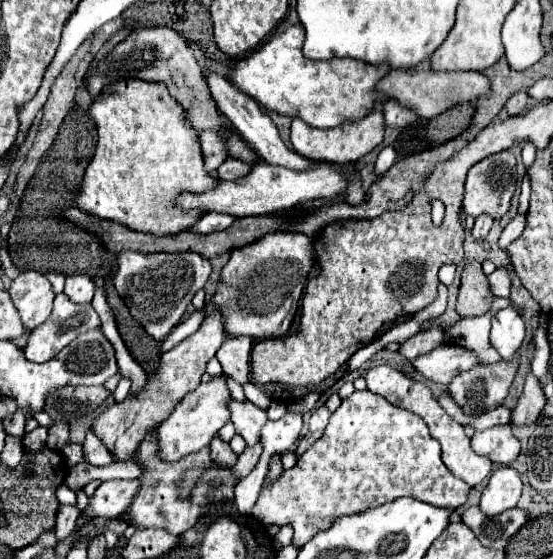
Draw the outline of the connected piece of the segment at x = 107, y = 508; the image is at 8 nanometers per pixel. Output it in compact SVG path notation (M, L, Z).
M114 479L114 481L104 481L92 499L88 499L88 507L86 513L82 517L78 517L78 529L88 523L88 517L118 517L120 513L126 511L126 507L132 503L132 499L136 497L136 493L140 491L142 483L138 479L134 481L122 481L122 479Z

